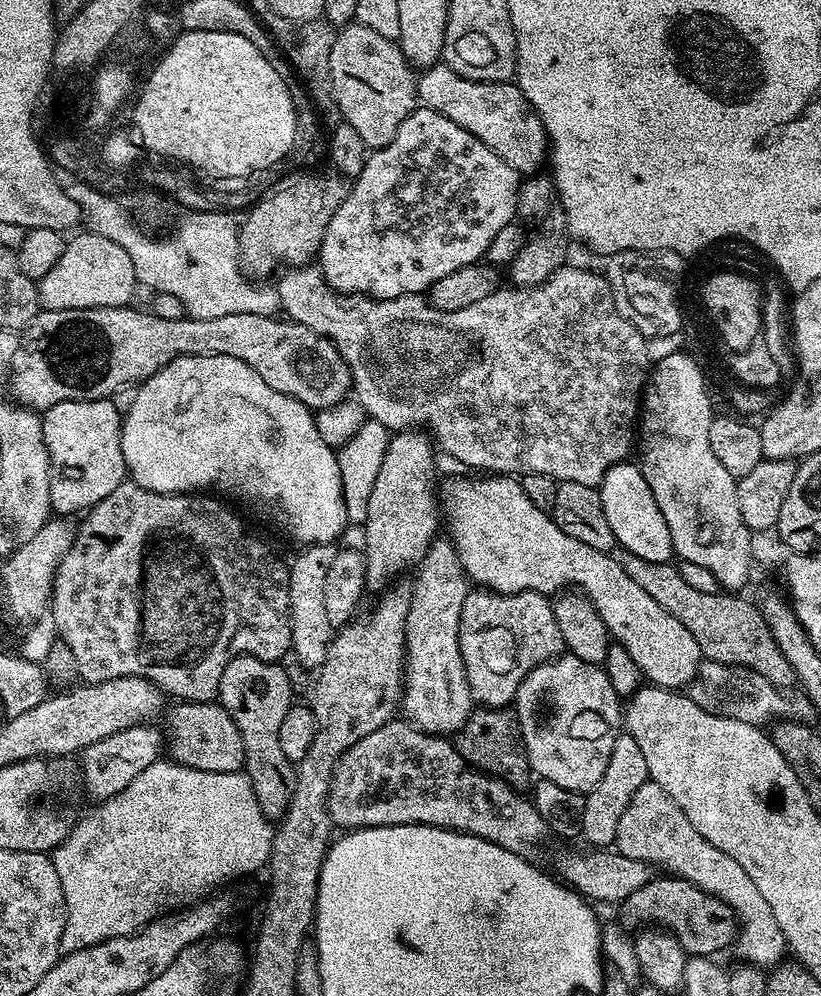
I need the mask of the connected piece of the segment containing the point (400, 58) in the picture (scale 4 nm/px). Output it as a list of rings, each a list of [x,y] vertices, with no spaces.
[[[349,22],[337,31],[334,50],[330,50],[330,82],[335,107],[340,107],[340,112],[344,115],[341,117],[350,126],[354,126],[354,130],[358,130],[358,138],[362,138],[364,147],[369,150],[386,147],[394,138],[401,122],[418,107],[417,77],[413,65],[408,63],[397,41],[382,38],[382,34],[370,30],[370,26]]]

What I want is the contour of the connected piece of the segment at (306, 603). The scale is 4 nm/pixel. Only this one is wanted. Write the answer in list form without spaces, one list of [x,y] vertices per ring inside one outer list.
[[[335,543],[309,544],[303,550],[300,550],[300,553],[298,553],[296,556],[296,561],[291,561],[288,570],[288,573],[290,574],[290,606],[292,607],[292,609],[290,610],[290,622],[292,623],[292,651],[298,654],[298,658],[300,659],[300,661],[302,661],[310,670],[319,669],[320,664],[326,658],[326,654],[328,653],[328,645],[332,643],[332,638],[334,635],[332,623],[330,622],[330,618],[326,615],[326,574],[330,574],[330,566],[334,562],[337,551],[338,548]]]

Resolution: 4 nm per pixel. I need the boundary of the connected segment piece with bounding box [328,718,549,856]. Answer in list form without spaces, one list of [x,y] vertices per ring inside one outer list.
[[[393,718],[374,734],[366,734],[336,764],[332,785],[328,791],[328,817],[340,830],[381,828],[403,824],[430,824],[434,828],[450,828],[454,832],[467,832],[481,836],[519,856],[528,856],[531,848],[543,836],[549,835],[542,814],[523,791],[511,788],[505,780],[467,764],[458,754],[455,743],[440,734],[423,732],[407,719]]]

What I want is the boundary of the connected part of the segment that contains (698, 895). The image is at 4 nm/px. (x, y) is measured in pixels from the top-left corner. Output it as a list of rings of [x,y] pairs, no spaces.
[[[662,874],[653,878],[646,886],[634,890],[634,894],[630,894],[630,898],[619,905],[618,912],[619,919],[629,929],[659,926],[663,931],[669,932],[674,938],[678,938],[689,957],[712,958],[717,955],[715,952],[720,952],[723,948],[731,949],[736,942],[738,921],[734,910],[730,910],[726,902],[707,896],[701,888],[694,886],[689,880],[683,880],[681,876]]]

